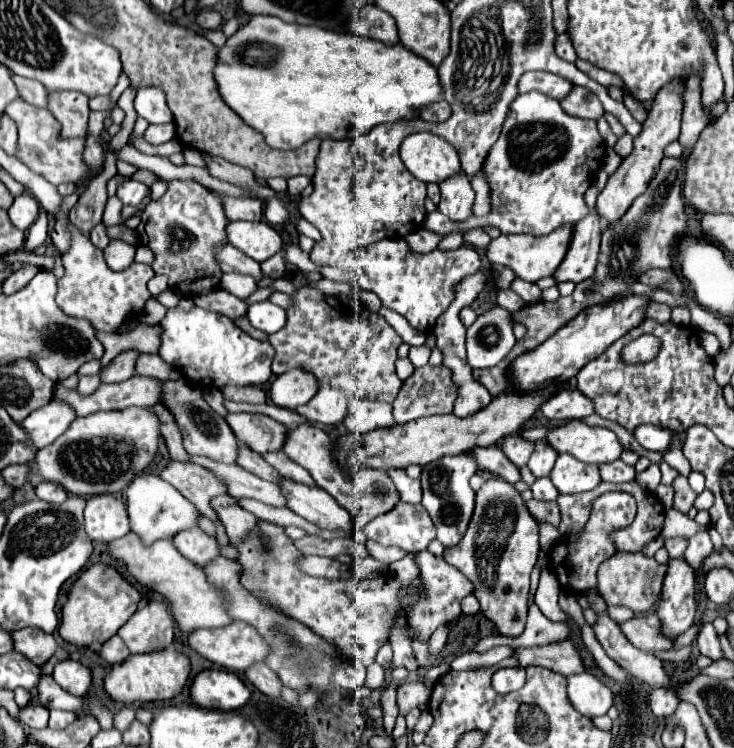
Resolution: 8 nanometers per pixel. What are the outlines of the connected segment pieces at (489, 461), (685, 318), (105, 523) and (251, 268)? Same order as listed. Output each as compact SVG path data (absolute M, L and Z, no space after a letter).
M476 448L476 462L478 468L484 472L490 472L496 478L516 484L520 480L520 470L516 468L506 456L500 452L500 448Z
M686 306L672 308L672 322L678 326L688 326L690 324L690 310Z
M116 496L88 498L84 520L86 520L86 534L96 542L112 542L130 532L124 500Z
M230 244L218 248L216 256L218 256L218 262L220 262L222 272L248 274L248 276L252 276L256 282L260 282L260 280L264 278L260 264L258 264L256 260L250 260L248 256L244 256L238 248L234 248L234 246L230 246Z

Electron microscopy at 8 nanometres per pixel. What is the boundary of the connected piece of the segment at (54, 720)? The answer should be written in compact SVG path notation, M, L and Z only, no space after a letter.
M50 710L48 728L52 728L52 730L68 728L76 718L78 718L78 716L74 716L74 712L66 712L66 710Z

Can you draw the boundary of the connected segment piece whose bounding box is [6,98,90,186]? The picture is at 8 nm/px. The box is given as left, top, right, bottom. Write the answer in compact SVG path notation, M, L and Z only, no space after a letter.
M22 98L14 100L6 106L6 114L12 116L12 120L18 124L18 152L16 158L26 164L32 172L38 172L42 178L46 178L50 184L58 186L62 182L80 184L90 176L90 168L82 158L86 140L78 138L62 138L60 126L56 126L56 118L50 116L46 108L34 108L32 104L26 104Z

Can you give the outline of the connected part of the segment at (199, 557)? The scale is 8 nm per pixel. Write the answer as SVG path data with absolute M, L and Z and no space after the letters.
M192 528L186 532L180 532L172 538L172 544L178 548L178 552L188 558L194 564L200 564L202 568L210 564L210 560L220 556L218 544L214 538L208 538L200 528Z

